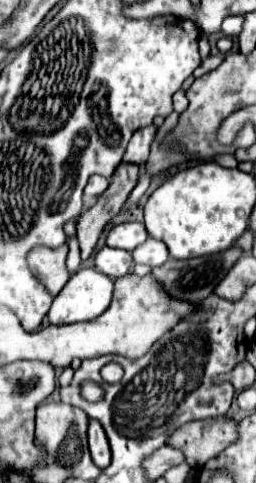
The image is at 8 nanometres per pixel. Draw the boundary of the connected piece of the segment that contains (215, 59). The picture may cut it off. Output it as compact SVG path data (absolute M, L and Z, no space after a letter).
M209 55L207 59L203 59L201 61L201 65L195 70L195 77L201 77L201 75L205 75L205 73L209 73L209 71L213 71L215 67L219 67L221 65L221 61L223 61L223 55Z

